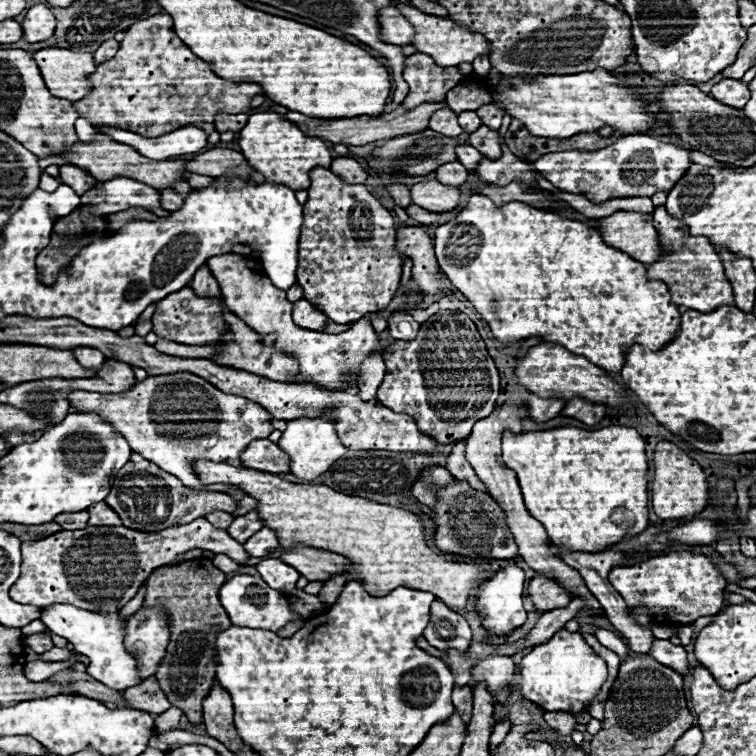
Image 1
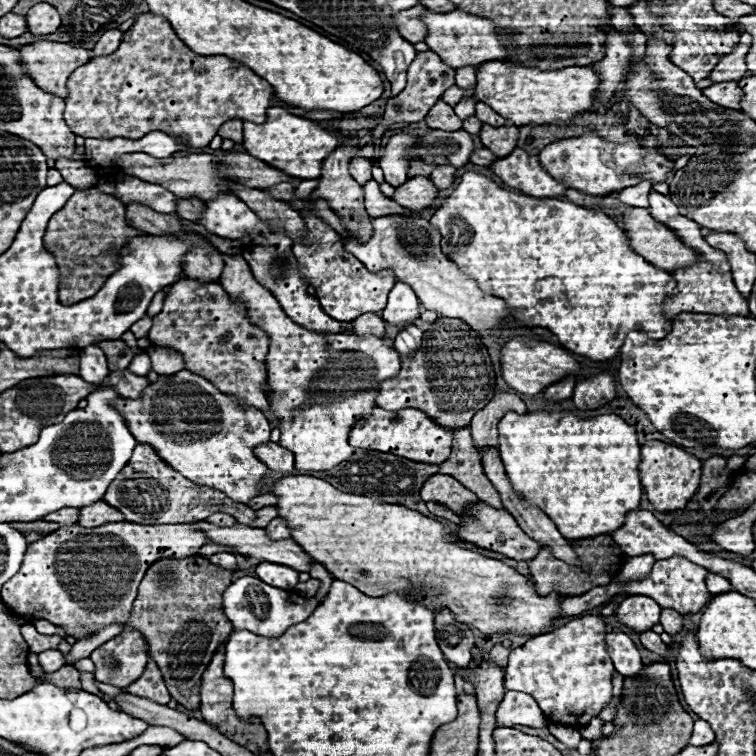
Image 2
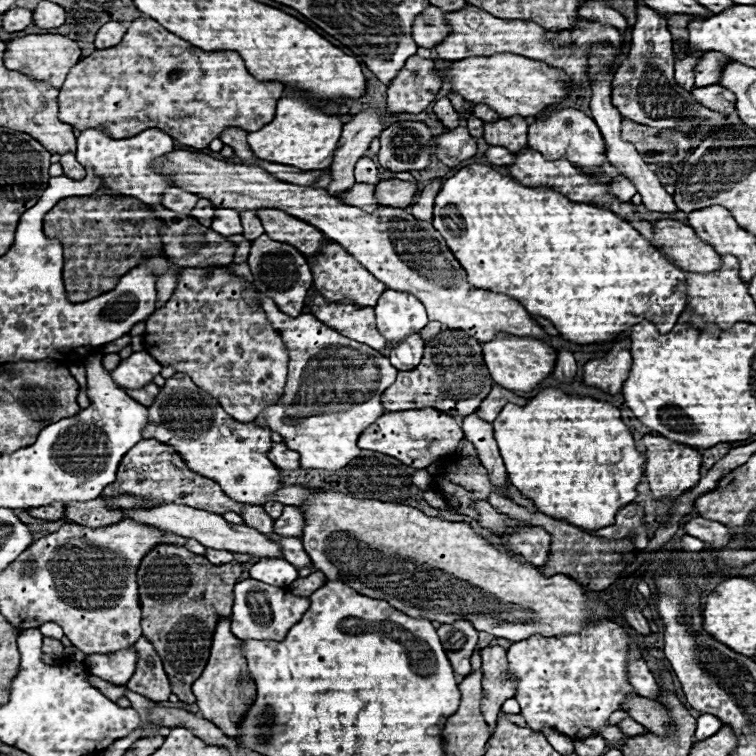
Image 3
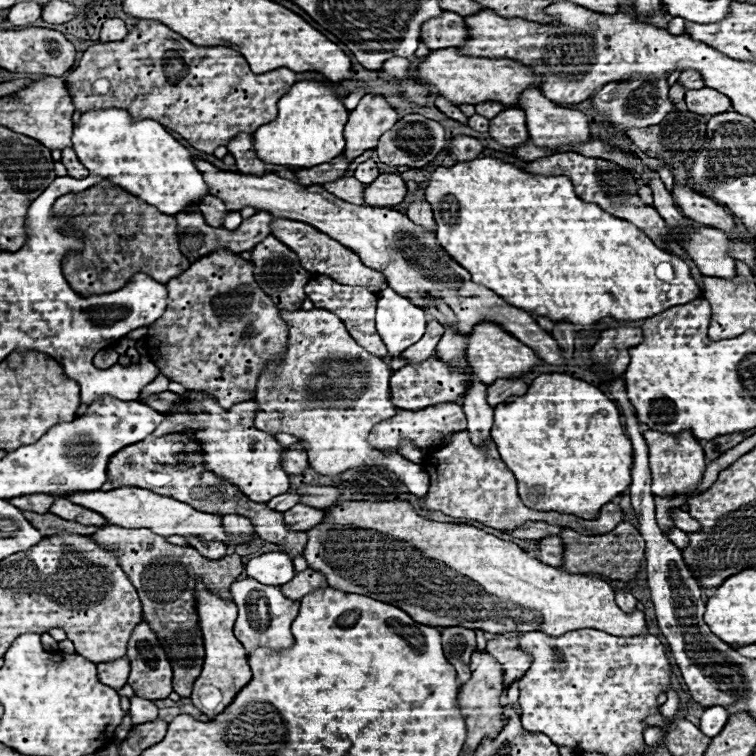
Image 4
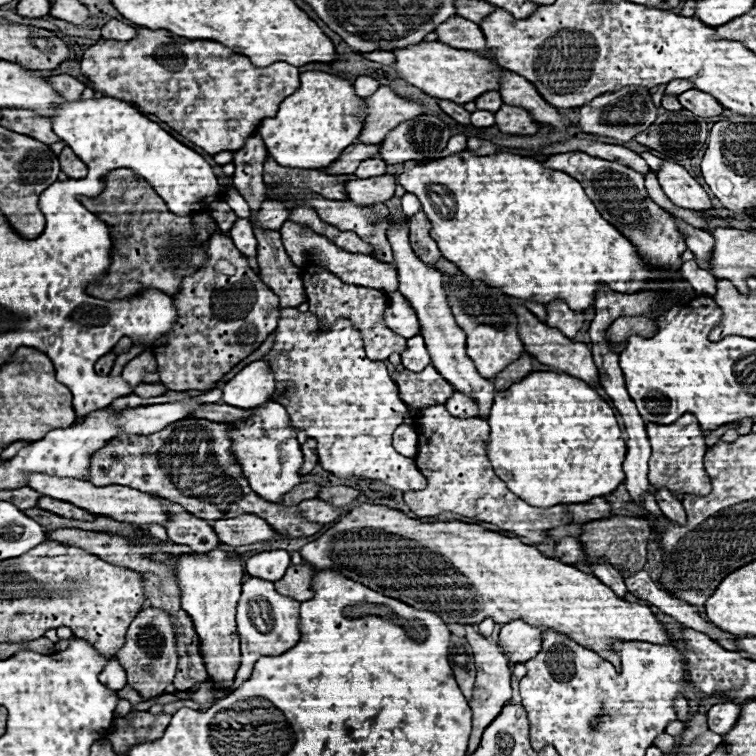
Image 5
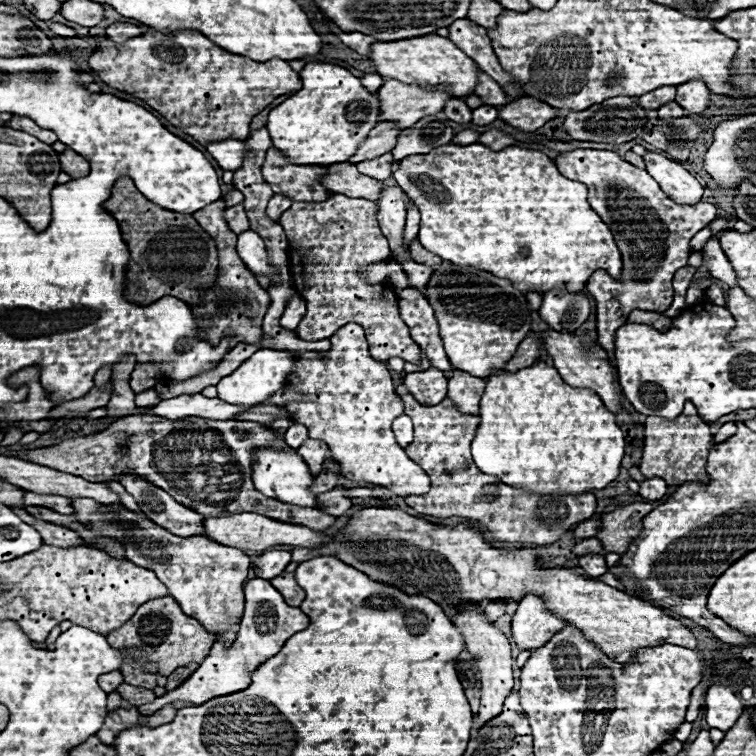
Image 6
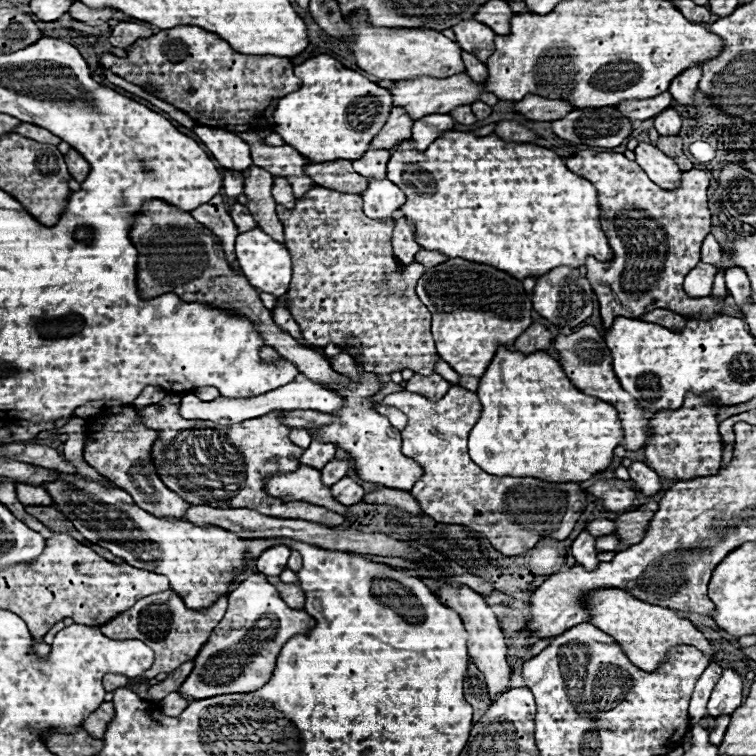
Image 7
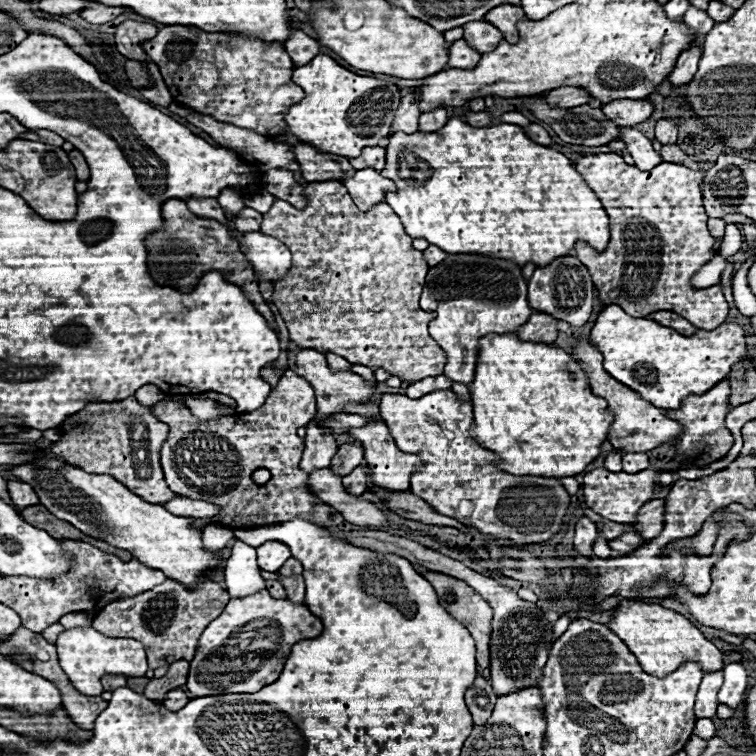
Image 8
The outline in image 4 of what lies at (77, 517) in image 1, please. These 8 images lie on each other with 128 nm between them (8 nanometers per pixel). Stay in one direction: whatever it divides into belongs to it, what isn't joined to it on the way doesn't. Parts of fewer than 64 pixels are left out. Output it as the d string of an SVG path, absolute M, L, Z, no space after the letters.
M30 494L30 496L10 498L8 502L14 504L16 508L20 508L20 510L30 510L30 512L44 514L44 512L48 512L48 508L52 506L54 496L50 496L50 494Z

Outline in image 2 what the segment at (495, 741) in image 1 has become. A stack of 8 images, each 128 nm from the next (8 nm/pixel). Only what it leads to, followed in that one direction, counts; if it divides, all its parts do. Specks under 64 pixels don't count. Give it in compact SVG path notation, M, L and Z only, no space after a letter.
M506 692L504 700L498 706L496 712L498 726L530 726L530 728L548 728L546 718L542 716L542 710L538 710L538 704L520 692Z

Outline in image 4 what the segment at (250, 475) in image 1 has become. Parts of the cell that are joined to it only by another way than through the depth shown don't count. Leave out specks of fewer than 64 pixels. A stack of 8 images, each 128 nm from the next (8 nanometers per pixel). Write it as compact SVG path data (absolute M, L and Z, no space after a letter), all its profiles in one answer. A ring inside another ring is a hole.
M338 502L324 512L326 518L322 524L308 530L308 544L304 548L308 566L324 572L332 588L354 594L368 594L382 602L390 602L414 616L416 622L432 626L464 626L468 630L480 628L492 634L540 630L548 636L564 636L566 632L584 628L594 628L624 638L648 634L644 612L622 612L614 602L614 590L608 582L548 566L540 562L532 552L522 550L514 542L486 534L476 526L422 518L408 502ZM360 528L378 530L380 534L354 532Z

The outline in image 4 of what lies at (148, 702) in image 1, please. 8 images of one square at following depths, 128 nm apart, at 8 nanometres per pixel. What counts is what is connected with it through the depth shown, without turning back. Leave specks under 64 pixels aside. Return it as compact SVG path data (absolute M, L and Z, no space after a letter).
M146 620L138 622L136 628L132 630L132 636L128 640L128 652L126 658L130 660L130 678L128 684L134 688L136 696L146 698L146 700L164 700L172 692L172 666L166 658L164 648L160 646L160 640L156 632L150 628Z

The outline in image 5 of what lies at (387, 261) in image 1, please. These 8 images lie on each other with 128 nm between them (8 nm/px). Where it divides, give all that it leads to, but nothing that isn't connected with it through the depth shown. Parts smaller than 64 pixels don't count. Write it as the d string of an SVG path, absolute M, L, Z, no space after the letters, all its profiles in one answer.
M380 86L366 100L366 120L358 140L364 144L378 144L398 124L424 114L424 104L396 94L390 86Z

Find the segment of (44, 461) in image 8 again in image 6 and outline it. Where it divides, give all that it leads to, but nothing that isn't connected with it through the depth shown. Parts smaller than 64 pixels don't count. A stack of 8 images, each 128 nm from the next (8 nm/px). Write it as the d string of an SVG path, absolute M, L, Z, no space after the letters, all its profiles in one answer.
M70 500L74 516L90 532L100 536L110 536L126 550L126 558L140 568L156 572L156 576L168 586L170 596L182 606L182 610L196 618L208 632L224 636L228 642L234 640L238 630L240 614L244 612L244 582L250 570L250 556L242 550L218 544L208 536L174 536L166 528L154 524L152 520L142 518L138 512L114 504L112 510L106 510L104 504L96 500Z

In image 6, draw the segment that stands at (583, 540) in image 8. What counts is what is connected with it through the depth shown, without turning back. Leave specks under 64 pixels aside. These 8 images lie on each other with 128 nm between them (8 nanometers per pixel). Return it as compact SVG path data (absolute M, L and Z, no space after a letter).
M584 554L584 556L580 556L578 558L578 566L584 568L584 572L588 576L594 576L594 578L598 578L598 576L608 572L604 556L600 556L600 554Z

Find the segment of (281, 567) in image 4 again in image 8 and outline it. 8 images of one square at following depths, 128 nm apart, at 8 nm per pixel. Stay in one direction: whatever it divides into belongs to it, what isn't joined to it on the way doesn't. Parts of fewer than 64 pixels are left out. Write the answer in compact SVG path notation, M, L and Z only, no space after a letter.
M264 542L258 548L258 566L266 572L278 572L280 566L290 558L290 550L282 542Z

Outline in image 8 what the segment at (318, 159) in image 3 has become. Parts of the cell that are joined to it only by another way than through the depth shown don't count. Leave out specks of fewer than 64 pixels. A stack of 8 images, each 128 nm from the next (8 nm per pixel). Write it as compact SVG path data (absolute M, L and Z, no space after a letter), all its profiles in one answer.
M318 54L306 66L296 68L292 80L306 92L306 98L294 104L286 114L290 134L300 142L322 152L356 158L364 146L382 144L382 140L390 134L390 124L402 98L396 84L370 76L358 76L336 64L326 54Z

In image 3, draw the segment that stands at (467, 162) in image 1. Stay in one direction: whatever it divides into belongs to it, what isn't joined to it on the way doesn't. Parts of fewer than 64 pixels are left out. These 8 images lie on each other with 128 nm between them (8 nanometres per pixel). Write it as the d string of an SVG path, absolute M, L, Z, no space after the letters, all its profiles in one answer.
M490 146L490 148L486 150L486 158L488 158L488 162L490 162L492 166L510 164L510 162L514 160L514 156L518 156L518 154L514 154L514 152L506 150L504 146Z

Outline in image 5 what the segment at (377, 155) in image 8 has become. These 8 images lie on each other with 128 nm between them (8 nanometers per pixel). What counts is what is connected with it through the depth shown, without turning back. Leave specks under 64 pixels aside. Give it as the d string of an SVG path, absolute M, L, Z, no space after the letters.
M376 156L376 158L368 158L364 160L358 170L354 172L358 178L374 178L374 176L384 176L386 174L386 162Z

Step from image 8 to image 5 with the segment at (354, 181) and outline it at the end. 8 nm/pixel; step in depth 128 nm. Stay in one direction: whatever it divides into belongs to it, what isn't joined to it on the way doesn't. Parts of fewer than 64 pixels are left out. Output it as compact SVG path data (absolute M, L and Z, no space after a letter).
M394 208L392 212L392 226L388 228L388 240L392 246L392 256L398 268L398 280L400 280L400 292L410 300L412 308L418 314L420 326L422 326L422 336L426 340L426 346L430 350L432 356L432 364L434 368L438 368L438 372L442 376L446 376L446 380L450 380L450 384L454 384L456 390L466 392L470 398L474 398L480 406L480 418L488 418L490 414L490 404L494 400L494 382L482 378L476 368L474 362L466 356L466 334L462 332L462 328L458 328L454 316L450 314L448 302L446 302L446 294L442 290L442 274L430 266L426 266L410 248L408 242L408 224L406 218L400 214L398 208Z

